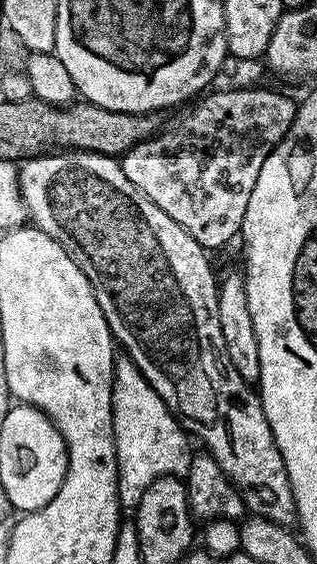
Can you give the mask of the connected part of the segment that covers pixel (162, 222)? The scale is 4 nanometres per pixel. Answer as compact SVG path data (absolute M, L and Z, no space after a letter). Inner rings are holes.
M87 150L44 152L26 159L18 169L20 195L27 206L28 219L33 223L34 229L45 232L54 242L61 244L61 248L65 248L65 252L74 260L77 268L81 268L81 272L85 272L85 276L97 296L97 304L101 304L101 312L109 324L111 337L121 347L122 353L135 361L137 368L145 376L145 380L149 380L149 384L157 392L157 396L161 396L161 400L165 400L165 404L169 409L174 410L180 419L186 420L188 418L189 421L203 426L199 430L200 436L203 437L204 444L202 445L220 466L224 476L232 485L238 487L239 495L243 497L244 507L252 515L275 521L281 526L294 527L297 519L293 488L289 484L289 476L285 472L285 460L281 460L277 440L269 428L269 420L265 420L263 401L260 400L256 387L252 383L241 380L237 368L233 368L233 360L229 360L229 352L225 352L225 336L221 336L221 316L217 316L219 282L217 281L217 274L215 278L214 272L211 271L211 262L207 259L210 258L208 251L204 250L201 244L197 244L197 240L193 240L193 236L189 236L189 232L185 232L185 228L181 228L181 224L177 224L177 220L165 216L165 212L161 212L161 208L157 208L157 204L153 204L139 191L137 184L133 184L133 180L129 180L129 176L125 176L118 157L109 154L90 154Z

